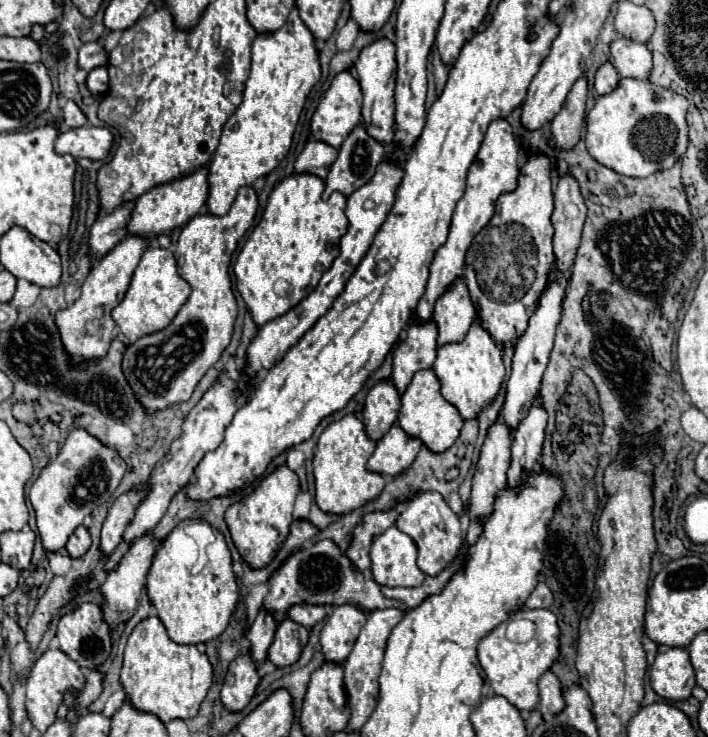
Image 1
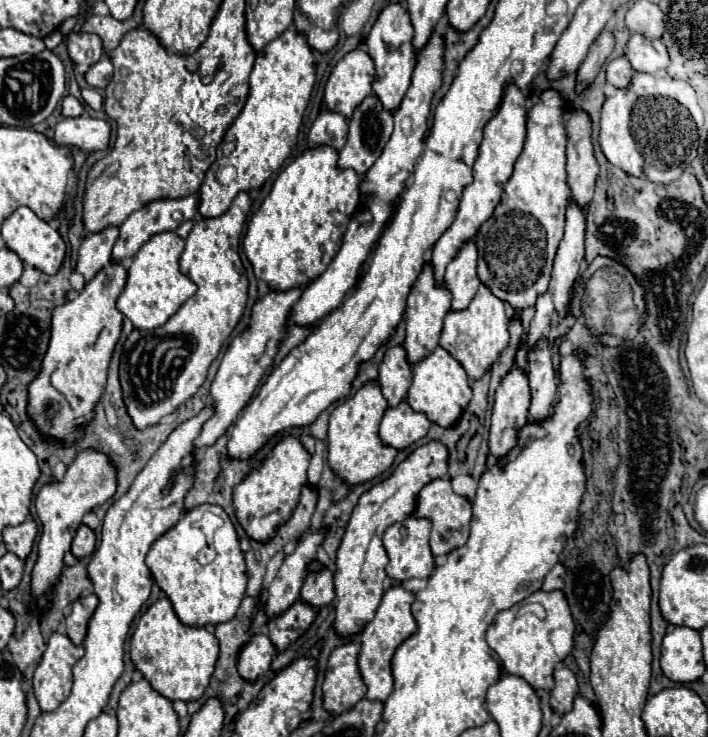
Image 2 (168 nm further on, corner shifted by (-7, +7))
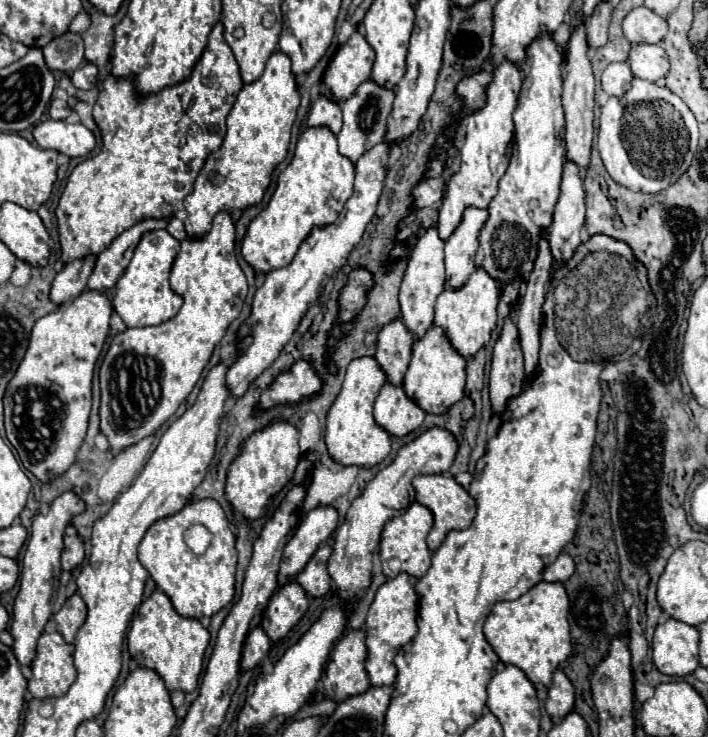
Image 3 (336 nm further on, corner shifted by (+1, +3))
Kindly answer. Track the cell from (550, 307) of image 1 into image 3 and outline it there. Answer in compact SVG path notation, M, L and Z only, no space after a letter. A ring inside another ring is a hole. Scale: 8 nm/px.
M572 162L564 164L560 198L554 208L554 220L548 228L548 242L554 266L566 264L580 246L580 230L584 224L584 188L580 168Z

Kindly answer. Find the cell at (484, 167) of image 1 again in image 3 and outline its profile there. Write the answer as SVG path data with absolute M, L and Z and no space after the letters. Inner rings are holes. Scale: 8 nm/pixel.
M508 60L502 62L500 66L494 68L494 80L488 86L488 98L482 110L470 114L464 122L466 126L466 138L464 146L460 146L462 154L462 164L460 170L448 180L446 194L444 194L444 204L440 208L440 220L438 220L438 236L442 240L448 240L452 232L458 228L462 222L464 210L466 208L488 208L490 200L498 192L498 180L504 176L508 162L510 162L510 152L512 152L512 138L514 138L514 122L512 114L518 102L518 92L522 84L522 72ZM498 154L498 164L492 166L492 156Z

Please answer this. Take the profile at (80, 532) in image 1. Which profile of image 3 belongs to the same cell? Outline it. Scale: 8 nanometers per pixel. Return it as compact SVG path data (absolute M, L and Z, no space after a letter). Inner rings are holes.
M66 536L64 538L64 550L62 550L62 568L74 570L84 560L84 544L78 536Z

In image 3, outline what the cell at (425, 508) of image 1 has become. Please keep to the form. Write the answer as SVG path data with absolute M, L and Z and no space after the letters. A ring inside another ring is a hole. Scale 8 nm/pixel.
M432 474L432 476L416 476L412 480L414 490L416 490L416 502L426 506L432 514L434 514L434 526L426 538L430 552L436 552L438 546L444 542L446 534L452 530L464 530L470 526L470 522L474 520L476 514L476 504L474 500L468 496L468 492L456 484L456 480L452 476L442 476L442 474Z

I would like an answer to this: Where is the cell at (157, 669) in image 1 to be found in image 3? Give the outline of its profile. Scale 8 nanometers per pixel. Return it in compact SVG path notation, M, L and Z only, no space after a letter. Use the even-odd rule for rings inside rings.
M154 590L152 596L140 604L128 632L130 656L137 661L139 667L158 672L168 692L196 690L208 642L210 642L208 630L198 620L182 618L180 614L176 614L168 596L160 590Z

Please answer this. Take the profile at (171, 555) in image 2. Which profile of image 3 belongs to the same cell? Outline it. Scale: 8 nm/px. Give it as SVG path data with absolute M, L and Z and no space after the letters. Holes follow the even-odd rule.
M192 500L180 512L152 524L140 542L138 560L148 570L156 586L170 598L174 610L180 616L196 620L202 616L210 618L234 598L238 552L234 548L230 524L216 500ZM194 522L202 522L212 532L212 542L204 556L194 556L184 542L184 530Z

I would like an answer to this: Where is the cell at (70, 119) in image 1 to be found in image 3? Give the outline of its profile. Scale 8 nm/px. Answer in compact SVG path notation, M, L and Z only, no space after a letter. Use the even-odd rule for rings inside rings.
M52 100L52 104L50 104L50 118L66 120L70 114L72 114L72 108L64 100Z

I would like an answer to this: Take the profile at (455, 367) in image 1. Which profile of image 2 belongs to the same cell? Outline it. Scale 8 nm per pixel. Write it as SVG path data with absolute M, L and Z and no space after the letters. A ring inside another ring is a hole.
M480 284L470 306L464 310L450 310L444 316L444 328L440 334L440 346L446 348L466 370L468 376L482 376L508 346L508 316L506 306L484 284Z

